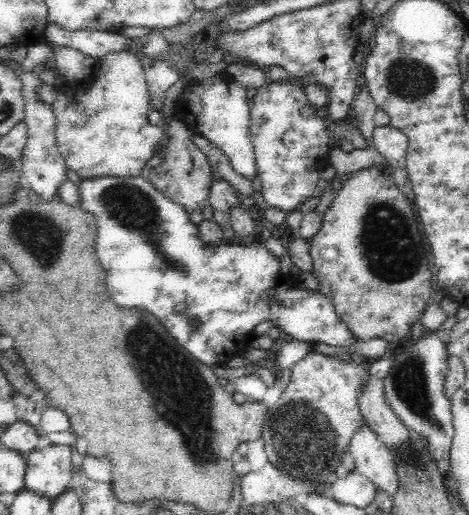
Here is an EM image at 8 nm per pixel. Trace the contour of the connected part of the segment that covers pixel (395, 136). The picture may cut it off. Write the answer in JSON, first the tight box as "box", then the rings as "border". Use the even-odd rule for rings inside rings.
{"box":[372,127,415,201],"border":[[[376,127],[372,135],[372,148],[376,149],[382,158],[386,159],[393,166],[393,177],[397,186],[406,198],[411,201],[415,199],[412,190],[412,183],[405,166],[407,150],[409,149],[408,139],[402,131],[391,127]]]}

